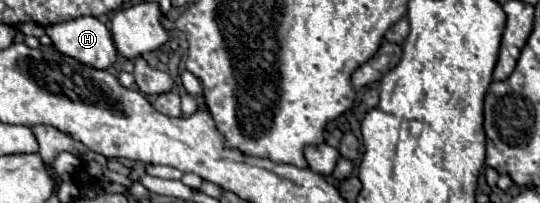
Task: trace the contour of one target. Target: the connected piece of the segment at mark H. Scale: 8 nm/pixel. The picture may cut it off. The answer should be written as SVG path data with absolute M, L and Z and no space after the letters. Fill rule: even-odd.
M79 17L67 23L49 25L45 33L59 53L77 59L83 65L107 69L117 59L109 29L95 17Z

